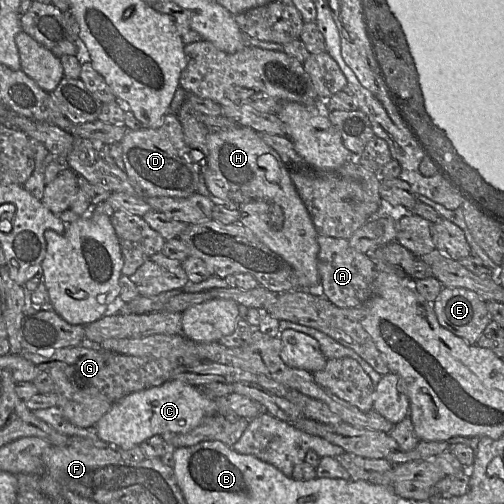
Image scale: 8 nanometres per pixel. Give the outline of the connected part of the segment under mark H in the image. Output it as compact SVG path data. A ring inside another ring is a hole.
M246 126L210 132L206 146L207 162L199 151L194 152L214 202L239 211L239 223L292 266L301 290L318 286L319 234L277 152Z

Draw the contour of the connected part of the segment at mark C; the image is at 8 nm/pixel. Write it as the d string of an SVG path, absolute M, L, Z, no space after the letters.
M167 380L159 386L153 386L141 391L132 392L112 403L109 411L94 425L97 435L105 442L116 444L121 449L130 449L154 435L165 437L168 434L188 432L198 426L206 417L219 414L216 399L211 399L202 393L201 389L180 380Z

